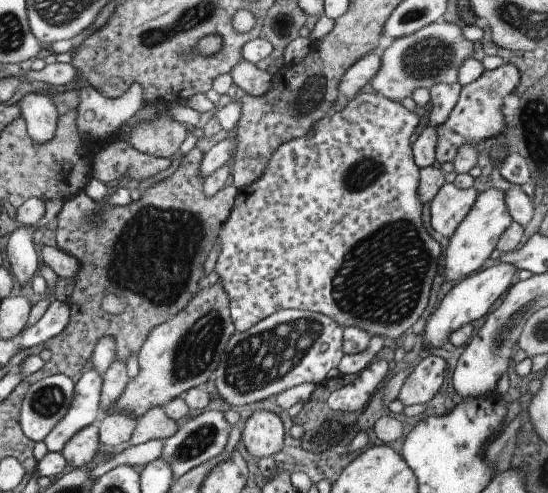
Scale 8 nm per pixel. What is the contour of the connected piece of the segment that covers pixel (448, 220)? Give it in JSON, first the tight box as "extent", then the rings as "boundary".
{"extent":[431,183,478,240],"boundary":[[[446,183],[431,200],[431,225],[437,236],[447,240],[471,211],[478,193],[475,188],[461,189],[454,183]]]}

